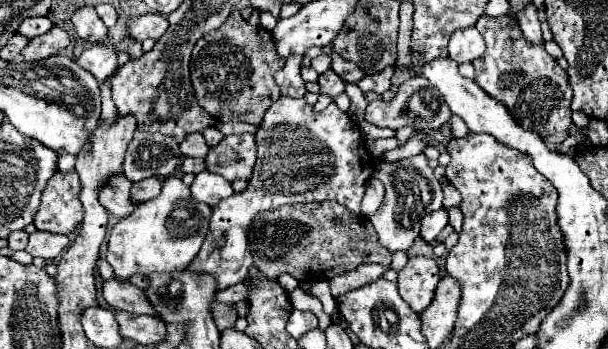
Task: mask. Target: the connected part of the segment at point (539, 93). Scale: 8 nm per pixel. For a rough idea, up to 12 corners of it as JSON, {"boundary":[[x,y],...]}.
{"boundary":[[481,16],[477,84],[559,146],[567,72],[509,18]]}

